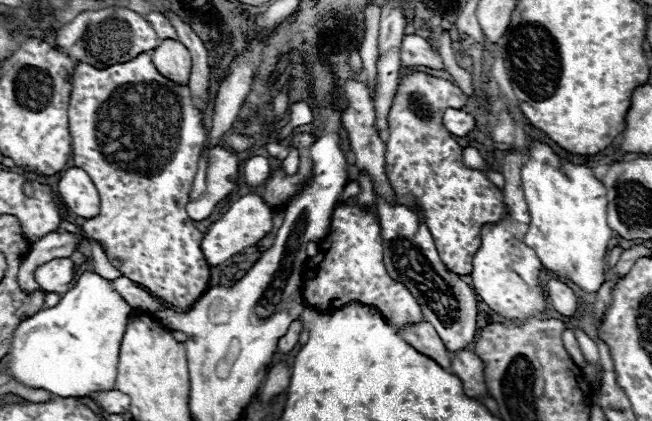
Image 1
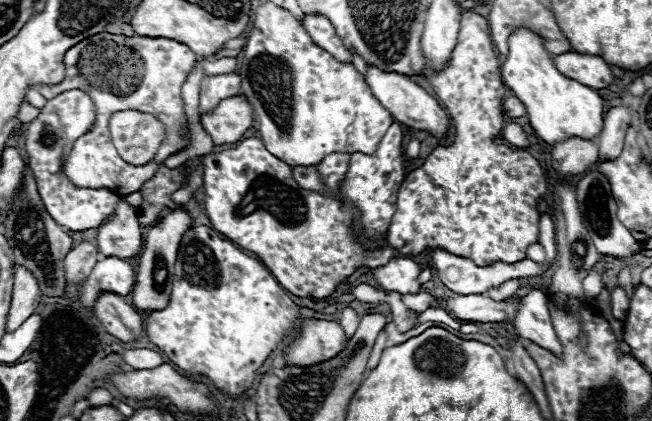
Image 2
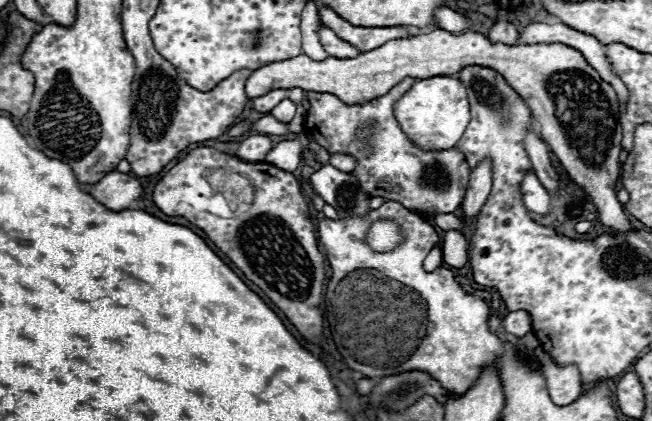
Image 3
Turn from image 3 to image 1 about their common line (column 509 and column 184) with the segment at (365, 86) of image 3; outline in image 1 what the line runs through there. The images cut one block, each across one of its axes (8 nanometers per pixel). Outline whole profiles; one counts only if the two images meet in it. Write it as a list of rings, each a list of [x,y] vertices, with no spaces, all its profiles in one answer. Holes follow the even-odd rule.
[[[170,38],[162,40],[152,54],[152,62],[156,70],[168,80],[174,80],[178,84],[188,84],[192,58],[188,48],[184,48],[184,44],[180,44],[178,40],[170,40]]]

